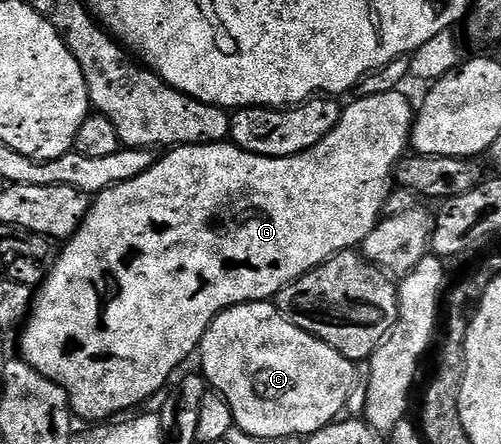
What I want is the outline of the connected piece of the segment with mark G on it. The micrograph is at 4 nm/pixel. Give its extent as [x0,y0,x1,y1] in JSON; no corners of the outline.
[20,91,416,423]

